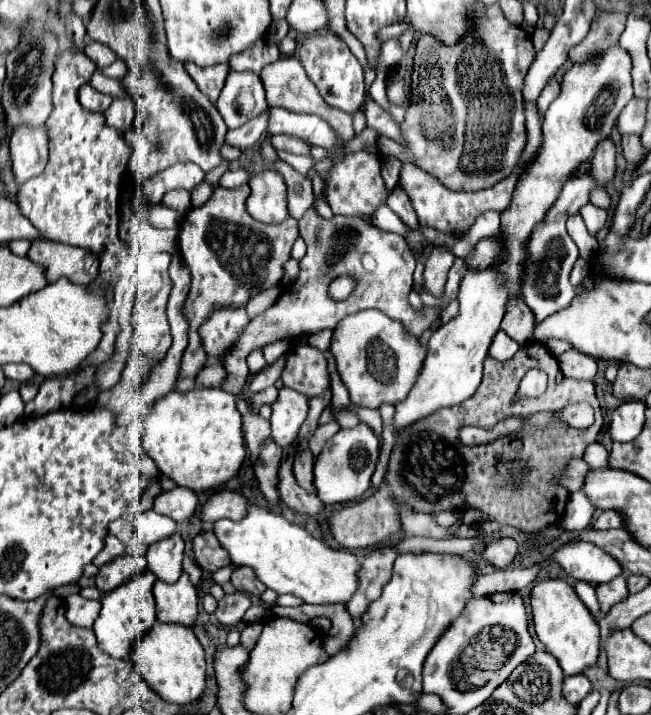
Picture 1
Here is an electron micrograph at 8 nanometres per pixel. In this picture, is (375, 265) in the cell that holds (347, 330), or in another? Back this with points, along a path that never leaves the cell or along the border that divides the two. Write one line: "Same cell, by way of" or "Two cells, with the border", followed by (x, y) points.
Two cells, with the border (333, 331), (337, 324), (340, 324), (341, 320), (345, 317), (367, 309), (377, 309), (395, 320)

